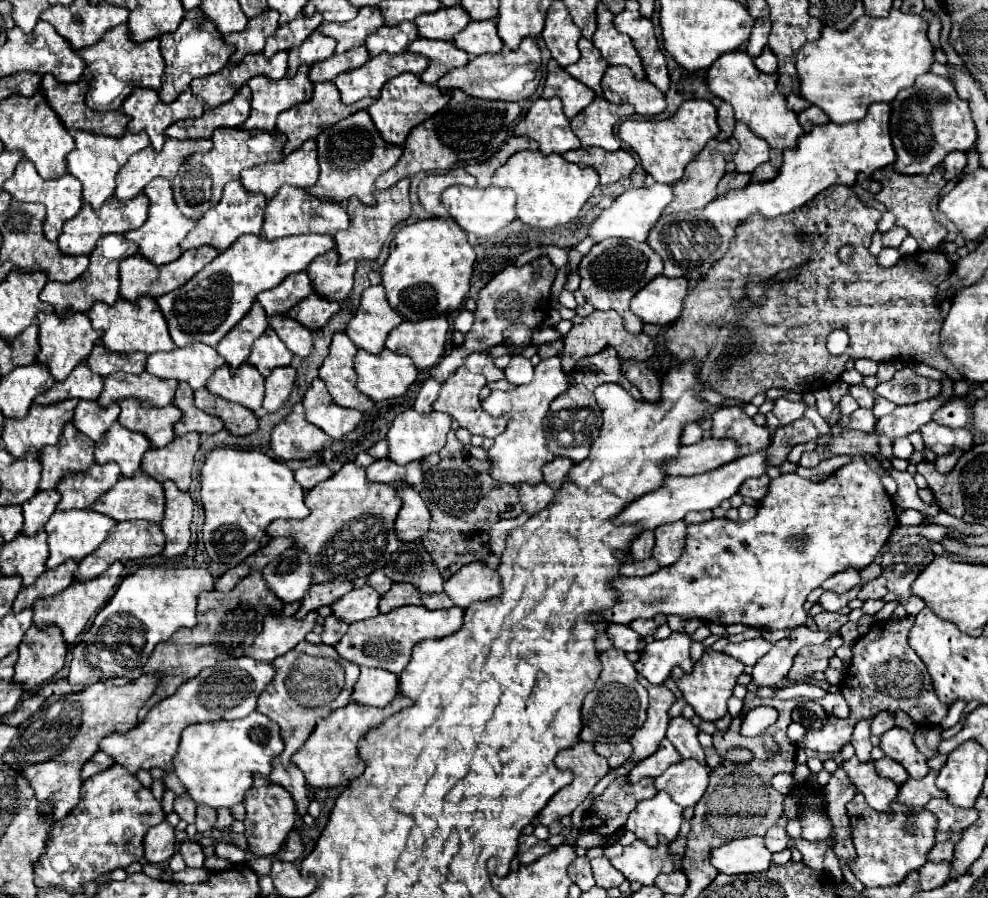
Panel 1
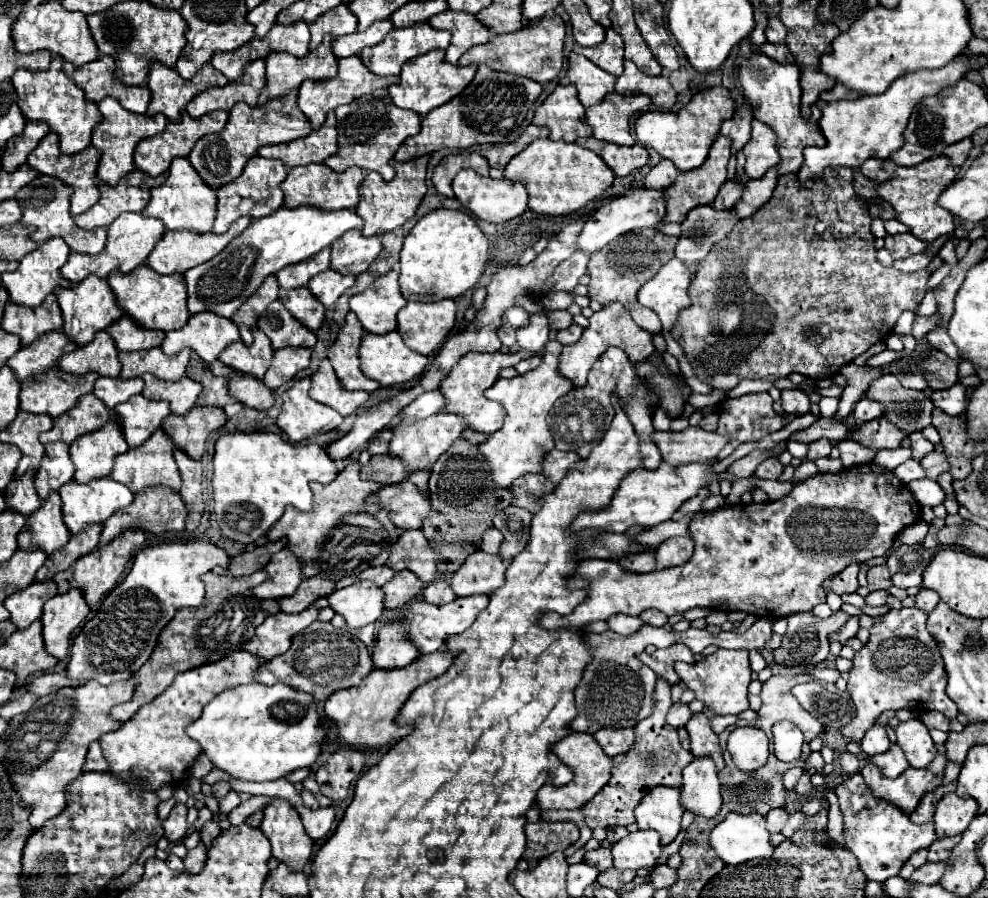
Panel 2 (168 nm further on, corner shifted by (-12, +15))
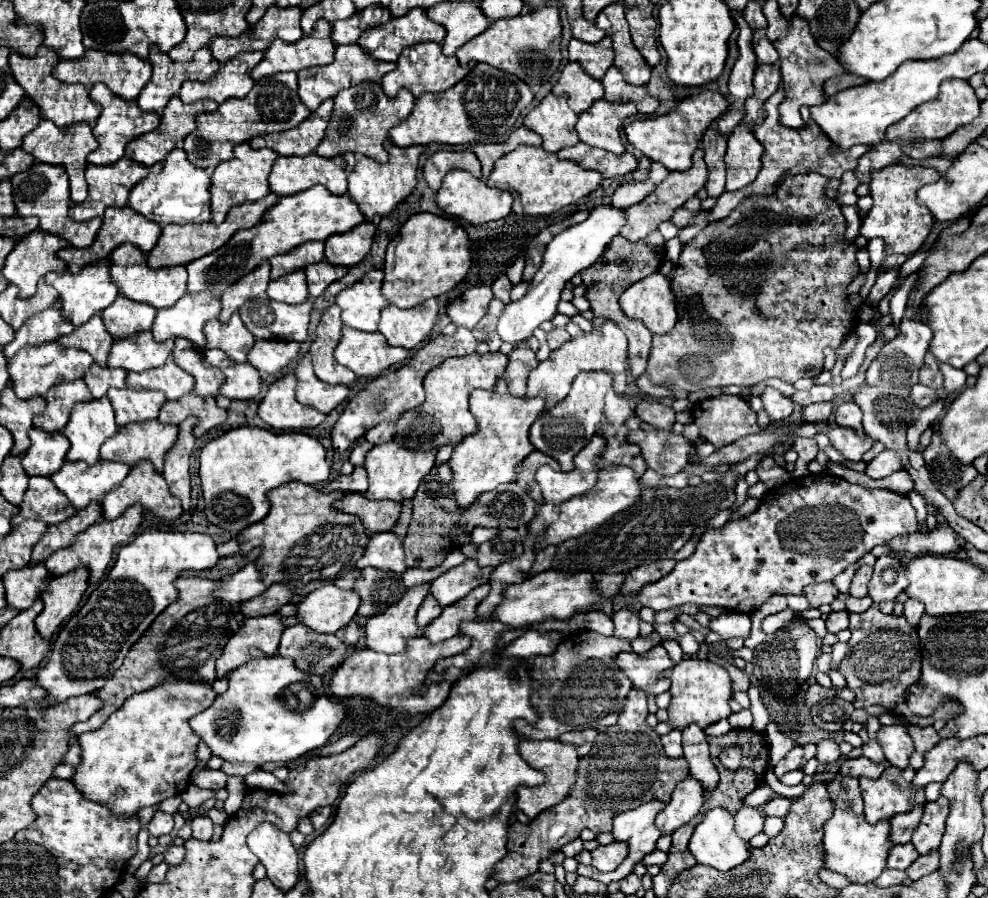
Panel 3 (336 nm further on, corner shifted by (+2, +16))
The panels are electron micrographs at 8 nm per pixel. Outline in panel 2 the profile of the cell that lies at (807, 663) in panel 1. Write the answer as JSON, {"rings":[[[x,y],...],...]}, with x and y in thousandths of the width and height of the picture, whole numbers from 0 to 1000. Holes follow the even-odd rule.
{"rings":[[[860,687],[860,689],[852,696],[850,703],[846,703],[846,705],[840,707],[840,714],[850,714],[850,716],[854,716],[856,712],[866,709],[868,700],[870,700],[870,696],[868,696],[868,687]]]}

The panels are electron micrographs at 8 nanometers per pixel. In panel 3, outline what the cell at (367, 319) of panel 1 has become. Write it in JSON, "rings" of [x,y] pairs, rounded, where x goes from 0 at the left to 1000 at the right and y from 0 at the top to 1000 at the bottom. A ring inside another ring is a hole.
{"rings":[[[374,301],[358,318],[346,323],[340,330],[340,339],[346,345],[346,359],[366,370],[383,370],[385,345],[393,341],[387,330],[387,301]]]}

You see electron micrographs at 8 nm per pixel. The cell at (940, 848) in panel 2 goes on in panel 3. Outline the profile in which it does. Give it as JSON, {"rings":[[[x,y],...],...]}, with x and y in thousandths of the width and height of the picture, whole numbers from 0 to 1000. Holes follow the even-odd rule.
{"rings":[[[943,947],[937,953],[929,953],[929,958],[917,969],[917,973],[921,980],[929,980],[929,978],[949,969],[949,964],[951,964],[951,951],[949,951],[949,947]]]}

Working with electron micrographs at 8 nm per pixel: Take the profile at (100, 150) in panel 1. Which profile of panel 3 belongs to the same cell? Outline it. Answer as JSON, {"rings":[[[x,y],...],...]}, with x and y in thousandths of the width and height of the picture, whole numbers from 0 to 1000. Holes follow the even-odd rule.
{"rings":[[[97,94],[97,98],[91,100],[91,109],[103,118],[103,125],[93,143],[93,147],[99,156],[99,165],[93,171],[89,171],[89,176],[87,176],[89,183],[99,183],[99,185],[115,183],[117,178],[121,178],[126,174],[126,165],[132,156],[158,145],[162,138],[162,129],[158,125],[146,125],[138,116],[126,116],[126,111],[117,111],[117,107],[113,107],[113,102],[109,102],[109,98],[105,98],[105,94]]]}

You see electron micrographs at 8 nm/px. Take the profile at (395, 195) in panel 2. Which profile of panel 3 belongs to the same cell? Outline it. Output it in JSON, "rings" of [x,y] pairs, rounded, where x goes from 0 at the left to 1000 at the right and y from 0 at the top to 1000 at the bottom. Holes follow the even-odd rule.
{"rings":[[[391,156],[389,165],[393,169],[391,183],[383,183],[379,178],[372,178],[370,174],[364,174],[356,194],[352,196],[352,218],[356,225],[362,227],[370,247],[377,247],[379,241],[393,241],[411,218],[415,218],[415,214],[421,207],[423,176],[429,169],[429,163],[401,165],[395,156]]]}

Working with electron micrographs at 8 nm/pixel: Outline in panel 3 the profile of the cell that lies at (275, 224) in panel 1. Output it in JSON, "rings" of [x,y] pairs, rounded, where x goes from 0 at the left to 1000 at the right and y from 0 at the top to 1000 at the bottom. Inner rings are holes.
{"rings":[[[314,171],[314,174],[308,174],[308,176],[294,176],[294,174],[285,176],[285,174],[281,174],[277,185],[275,185],[275,192],[271,196],[273,214],[279,216],[279,218],[296,218],[296,216],[308,214],[308,212],[312,212],[320,205],[326,205],[336,216],[348,218],[350,209],[352,209],[352,194],[356,192],[358,183],[360,183],[360,176],[356,176],[354,171],[340,174],[340,176],[326,176],[322,171]]]}

